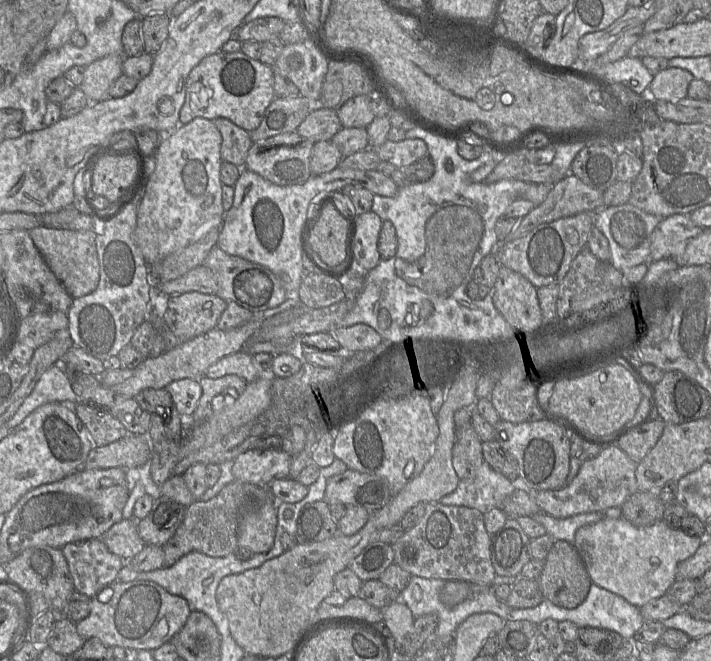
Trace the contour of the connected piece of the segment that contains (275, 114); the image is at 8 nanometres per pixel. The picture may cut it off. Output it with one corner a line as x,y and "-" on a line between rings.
299,95
296,97
276,97
267,107
260,125
249,132
253,143
267,138
294,132
313,110
313,103

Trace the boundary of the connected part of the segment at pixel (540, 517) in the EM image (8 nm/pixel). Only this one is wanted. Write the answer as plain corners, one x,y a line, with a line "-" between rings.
539,512
530,517
540,523
546,529
547,534
555,540
564,540
574,545
576,531
582,526
601,521
604,518
604,513
590,512
559,519

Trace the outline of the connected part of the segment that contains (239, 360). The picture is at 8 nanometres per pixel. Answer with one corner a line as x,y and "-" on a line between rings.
246,350
227,355
211,365
205,376
216,379
225,375
237,375
247,383
259,377
258,369
254,364
254,357

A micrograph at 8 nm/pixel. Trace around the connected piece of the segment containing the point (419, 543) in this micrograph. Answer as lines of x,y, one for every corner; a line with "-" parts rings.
439,502
429,503
425,515
410,530
397,540
394,550
394,564
413,576
445,581
459,580
479,586
492,586
496,576
490,556
491,535
484,524
484,514
477,509
465,506
446,506

